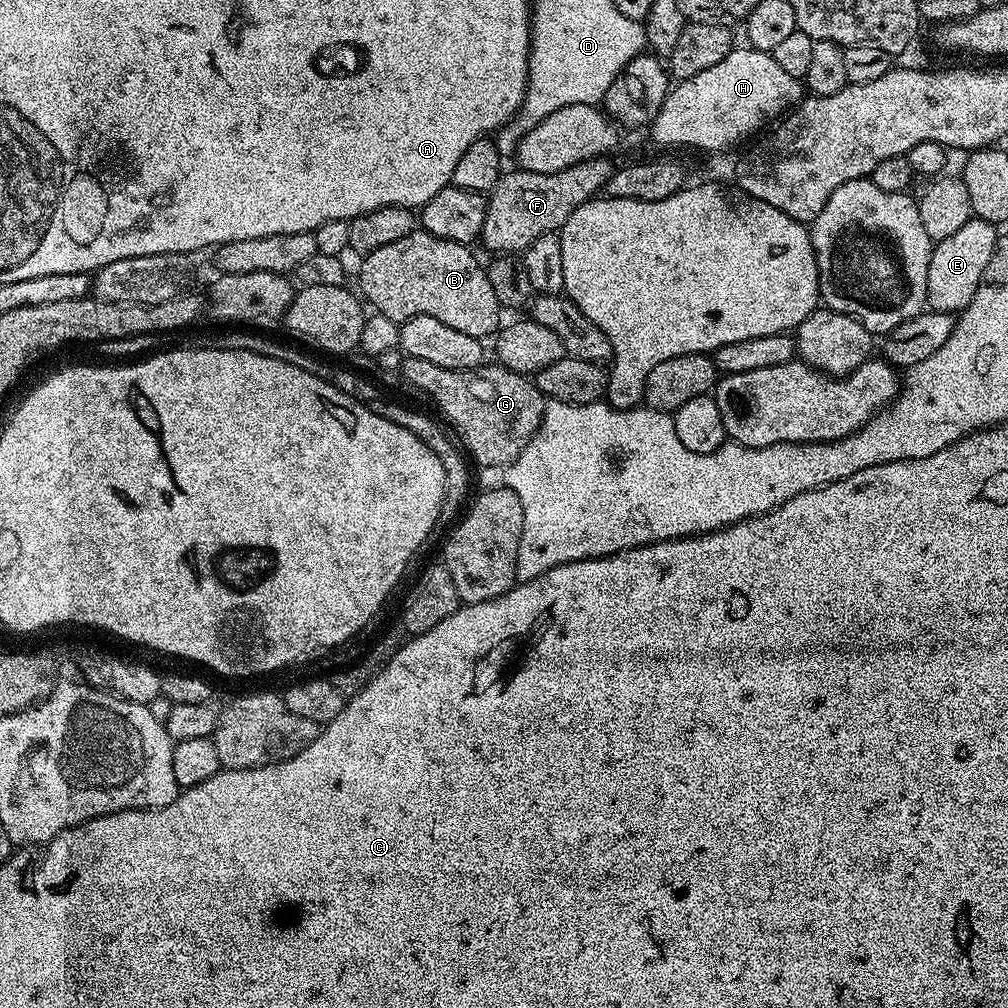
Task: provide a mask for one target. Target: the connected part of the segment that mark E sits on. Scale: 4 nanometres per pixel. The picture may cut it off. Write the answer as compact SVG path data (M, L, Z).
M973 218L966 222L966 226L962 226L962 230L950 234L950 238L935 241L926 278L927 307L931 311L963 312L980 285L985 283L986 262L990 262L990 254L994 254L997 235L997 225Z

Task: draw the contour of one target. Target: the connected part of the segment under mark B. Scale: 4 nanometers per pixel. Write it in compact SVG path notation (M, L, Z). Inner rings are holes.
M414 230L406 238L390 242L390 246L378 246L378 250L361 259L364 261L360 264L359 291L377 313L392 321L429 316L454 330L462 330L462 334L491 337L501 327L502 305L494 294L494 286L490 286L485 265L472 257L472 250L469 245Z

